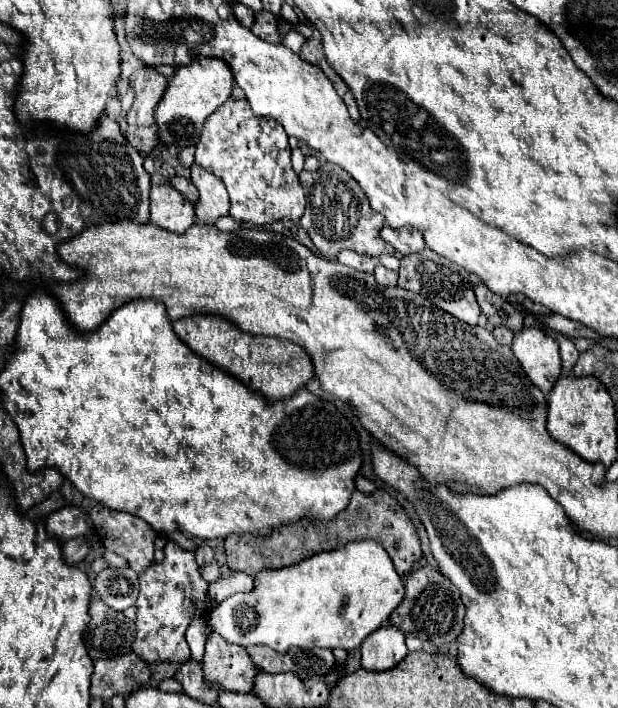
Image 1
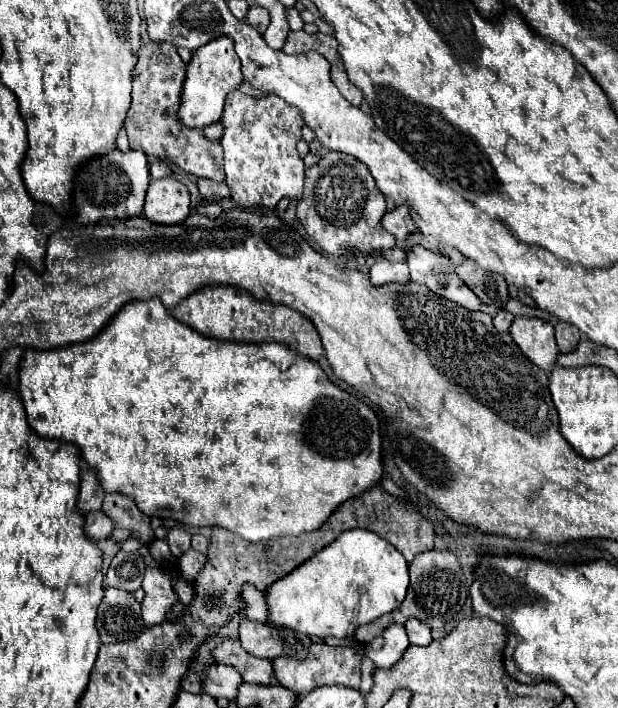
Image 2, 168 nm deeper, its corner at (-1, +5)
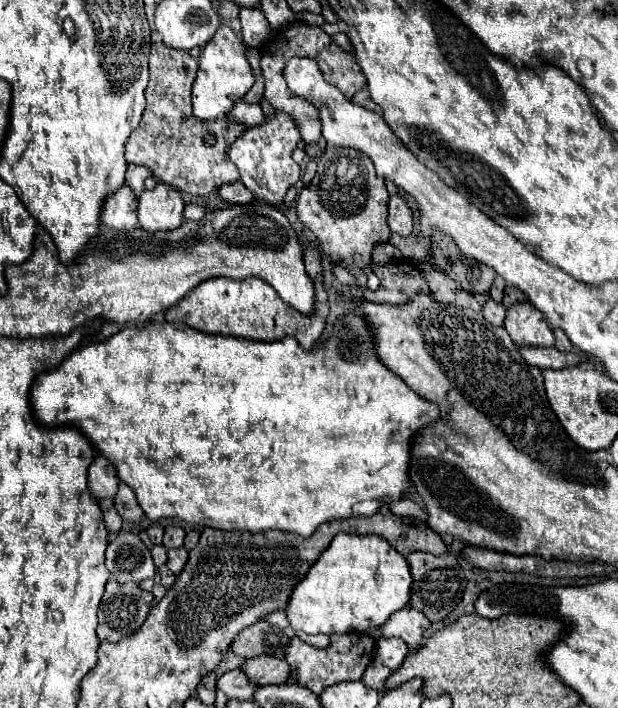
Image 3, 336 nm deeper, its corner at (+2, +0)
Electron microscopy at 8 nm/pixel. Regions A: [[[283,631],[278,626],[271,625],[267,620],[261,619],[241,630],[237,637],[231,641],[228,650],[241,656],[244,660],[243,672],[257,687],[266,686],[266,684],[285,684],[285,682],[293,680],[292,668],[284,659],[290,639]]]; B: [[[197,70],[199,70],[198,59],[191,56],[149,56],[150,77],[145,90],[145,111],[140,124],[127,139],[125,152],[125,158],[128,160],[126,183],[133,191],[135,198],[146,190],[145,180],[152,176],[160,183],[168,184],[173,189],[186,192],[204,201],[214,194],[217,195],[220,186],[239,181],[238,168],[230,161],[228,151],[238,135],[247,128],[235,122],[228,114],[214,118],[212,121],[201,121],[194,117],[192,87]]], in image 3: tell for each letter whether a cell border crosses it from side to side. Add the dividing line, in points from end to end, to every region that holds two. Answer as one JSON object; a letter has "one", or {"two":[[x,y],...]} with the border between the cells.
{"A":{"two":[[283,658],[277,655],[260,654],[243,659]]},"B":{"two":[[128,163],[146,165],[154,176]]}}

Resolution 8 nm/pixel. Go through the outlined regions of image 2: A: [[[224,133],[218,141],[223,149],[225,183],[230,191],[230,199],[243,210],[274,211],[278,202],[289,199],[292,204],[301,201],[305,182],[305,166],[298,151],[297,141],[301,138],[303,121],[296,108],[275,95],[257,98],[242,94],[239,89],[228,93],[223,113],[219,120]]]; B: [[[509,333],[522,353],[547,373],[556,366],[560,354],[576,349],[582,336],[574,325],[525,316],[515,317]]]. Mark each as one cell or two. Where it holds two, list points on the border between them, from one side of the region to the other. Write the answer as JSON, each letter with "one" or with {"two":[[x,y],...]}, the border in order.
{"A":"one","B":{"two":[[554,321],[554,340],[560,353]]}}

